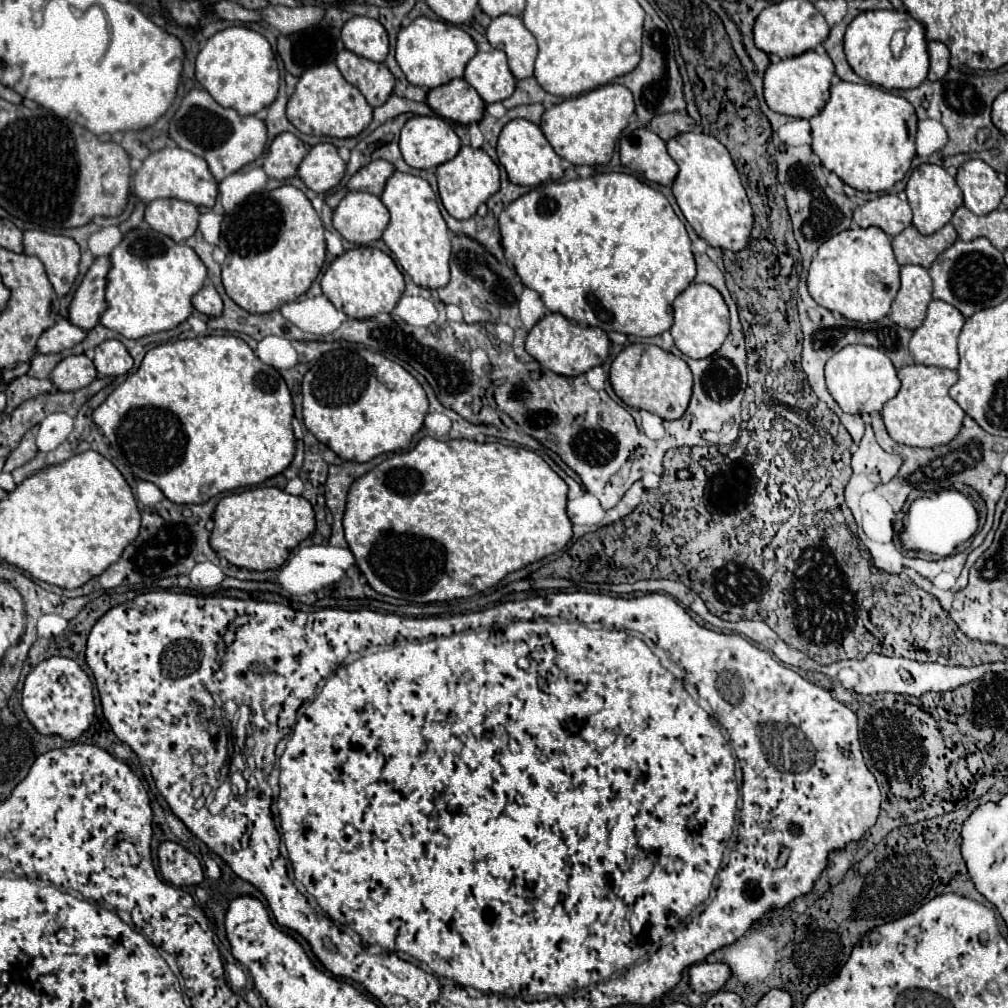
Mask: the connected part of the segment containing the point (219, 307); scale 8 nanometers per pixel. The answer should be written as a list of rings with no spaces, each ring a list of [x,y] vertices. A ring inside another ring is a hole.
[[[207,281],[205,287],[193,297],[193,305],[199,313],[205,313],[209,317],[219,317],[223,311],[223,301],[211,281]]]

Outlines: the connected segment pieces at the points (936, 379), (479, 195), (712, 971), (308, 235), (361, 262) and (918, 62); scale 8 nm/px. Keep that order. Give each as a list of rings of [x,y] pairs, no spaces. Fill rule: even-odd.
[[[907,365],[899,369],[899,379],[899,393],[889,399],[881,411],[889,437],[901,445],[913,447],[937,447],[955,439],[965,417],[963,409],[949,397],[951,385],[957,383],[957,371],[927,365]]]
[[[469,145],[461,147],[451,161],[441,163],[435,175],[437,175],[439,197],[443,201],[443,207],[455,219],[473,217],[477,213],[477,207],[485,203],[493,193],[499,191],[499,167],[483,149],[473,149]]]
[[[697,963],[689,969],[689,985],[697,993],[715,993],[731,977],[731,969],[725,963]]]
[[[291,185],[247,197],[221,223],[219,249],[227,255],[221,263],[227,295],[249,313],[269,313],[299,299],[325,263],[323,223],[311,201]]]
[[[357,247],[337,257],[321,277],[323,295],[347,317],[371,319],[379,313],[391,313],[403,295],[405,281],[395,261],[377,247]]]
[[[865,11],[857,15],[845,33],[845,55],[853,71],[867,83],[875,83],[883,89],[913,89],[927,79],[929,51],[925,27],[911,19],[905,11]],[[897,29],[905,29],[905,49],[899,59],[893,59],[889,41]]]

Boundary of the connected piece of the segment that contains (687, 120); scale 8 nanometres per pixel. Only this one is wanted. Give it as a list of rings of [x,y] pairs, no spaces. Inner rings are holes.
[[[665,113],[665,115],[657,115],[649,127],[663,139],[669,141],[671,137],[679,135],[679,133],[687,133],[695,129],[695,121],[689,115],[681,115],[681,113]]]

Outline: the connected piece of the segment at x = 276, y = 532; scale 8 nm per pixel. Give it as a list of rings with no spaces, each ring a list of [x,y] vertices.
[[[255,487],[219,501],[213,513],[215,527],[211,531],[211,547],[229,563],[249,569],[279,569],[289,553],[315,531],[315,513],[305,497],[295,497],[277,487]]]

